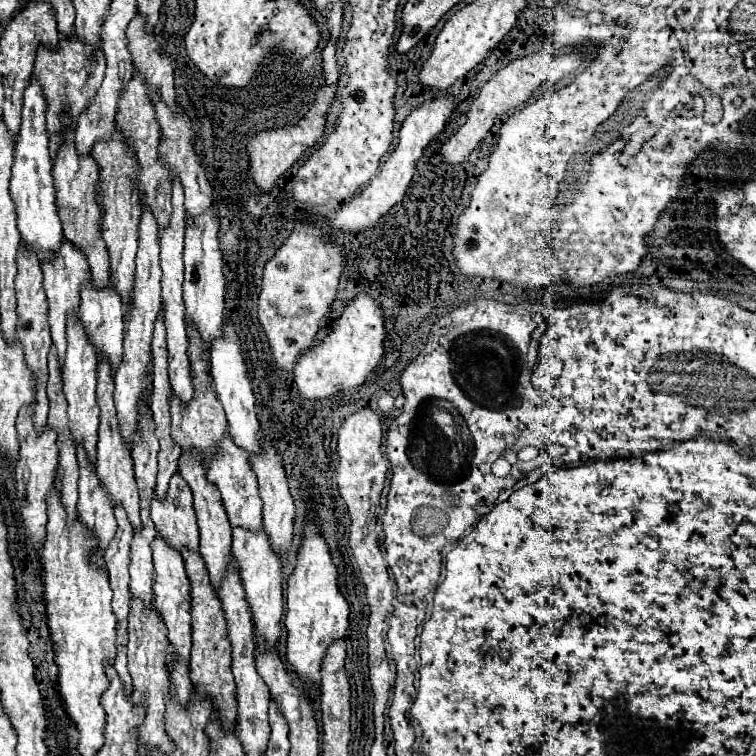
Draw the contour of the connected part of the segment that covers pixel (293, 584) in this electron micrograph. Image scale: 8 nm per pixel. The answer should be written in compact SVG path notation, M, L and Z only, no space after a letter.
M314 518L310 520L304 532L306 536L298 550L298 562L286 586L286 608L288 608L284 618L284 624L288 630L286 660L290 670L296 672L304 682L312 686L320 686L322 658L332 642L344 638L350 610L348 610L348 602L338 590L336 566L330 560L330 552L324 538L314 526Z

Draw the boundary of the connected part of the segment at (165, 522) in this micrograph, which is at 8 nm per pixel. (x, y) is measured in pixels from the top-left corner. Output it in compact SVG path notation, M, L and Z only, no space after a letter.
M176 472L170 478L170 488L166 498L160 502L152 498L150 518L156 526L156 532L176 550L178 554L188 548L198 552L198 526L192 508L192 490Z

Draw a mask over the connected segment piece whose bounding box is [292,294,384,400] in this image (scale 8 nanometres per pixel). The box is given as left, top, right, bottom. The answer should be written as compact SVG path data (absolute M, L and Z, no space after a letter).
M358 294L342 312L334 330L294 366L294 386L302 400L324 400L344 390L358 388L384 354L384 314L366 294Z

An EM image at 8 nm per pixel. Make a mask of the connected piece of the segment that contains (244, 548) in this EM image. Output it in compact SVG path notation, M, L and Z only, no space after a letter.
M242 528L232 530L232 554L238 564L238 574L240 582L244 588L244 598L248 602L250 614L252 614L252 624L254 624L254 636L256 644L258 640L264 640L268 648L274 648L280 640L280 618L282 618L282 566L276 554L272 552L268 538L264 532L248 532Z

